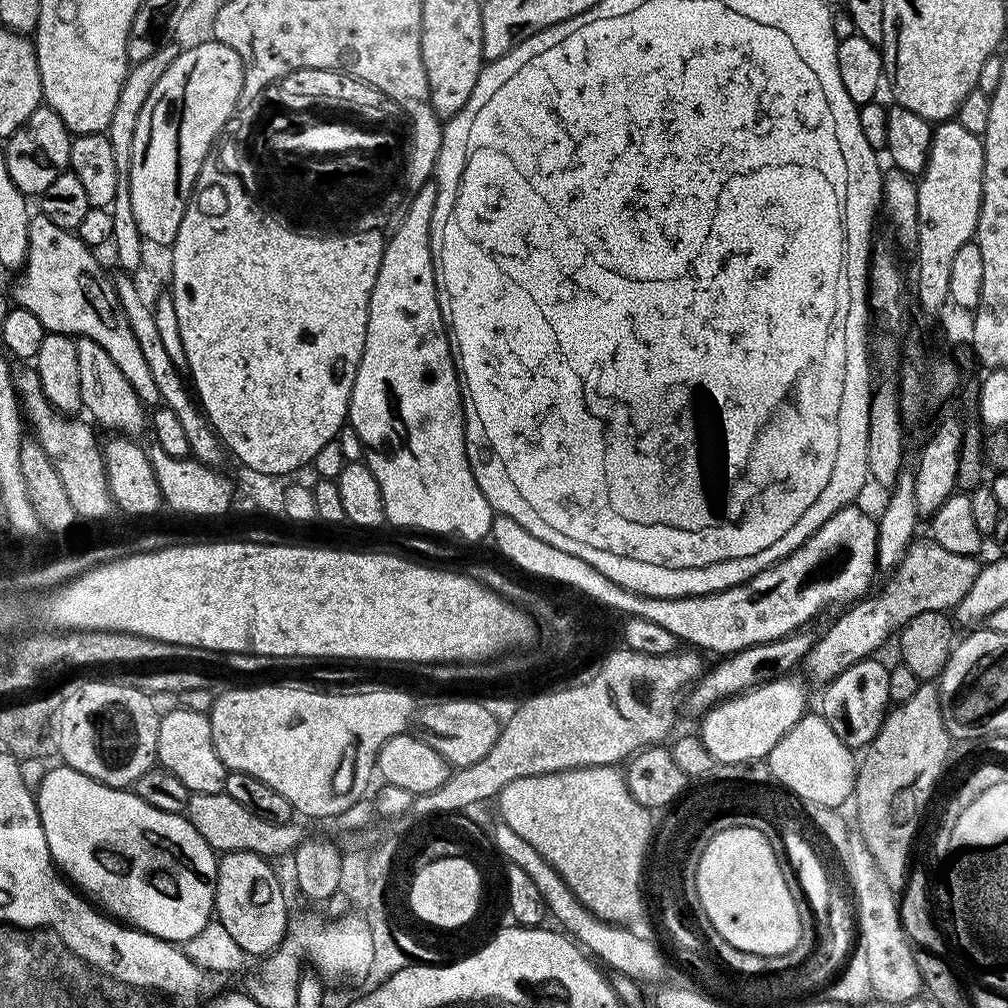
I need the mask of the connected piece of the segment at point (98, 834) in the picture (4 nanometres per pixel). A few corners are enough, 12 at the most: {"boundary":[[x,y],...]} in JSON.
{"boundary":[[67,766],[34,792],[93,905],[160,940],[214,916],[187,815]]}

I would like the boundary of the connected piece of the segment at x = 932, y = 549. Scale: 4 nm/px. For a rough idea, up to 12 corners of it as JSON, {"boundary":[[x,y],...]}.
{"boundary":[[913,539],[877,596],[821,631],[817,686],[875,657],[910,618],[947,613],[982,567]]}

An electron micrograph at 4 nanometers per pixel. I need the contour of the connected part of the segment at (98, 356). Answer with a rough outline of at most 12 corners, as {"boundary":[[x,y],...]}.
{"boundary":[[76,340],[82,402],[104,428],[129,438],[146,406],[114,358]]}

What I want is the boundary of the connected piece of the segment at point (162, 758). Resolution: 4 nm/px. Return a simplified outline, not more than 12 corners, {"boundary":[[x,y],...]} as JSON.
{"boundary":[[173,707],[158,726],[159,767],[191,793],[218,794],[229,769],[208,716]]}

